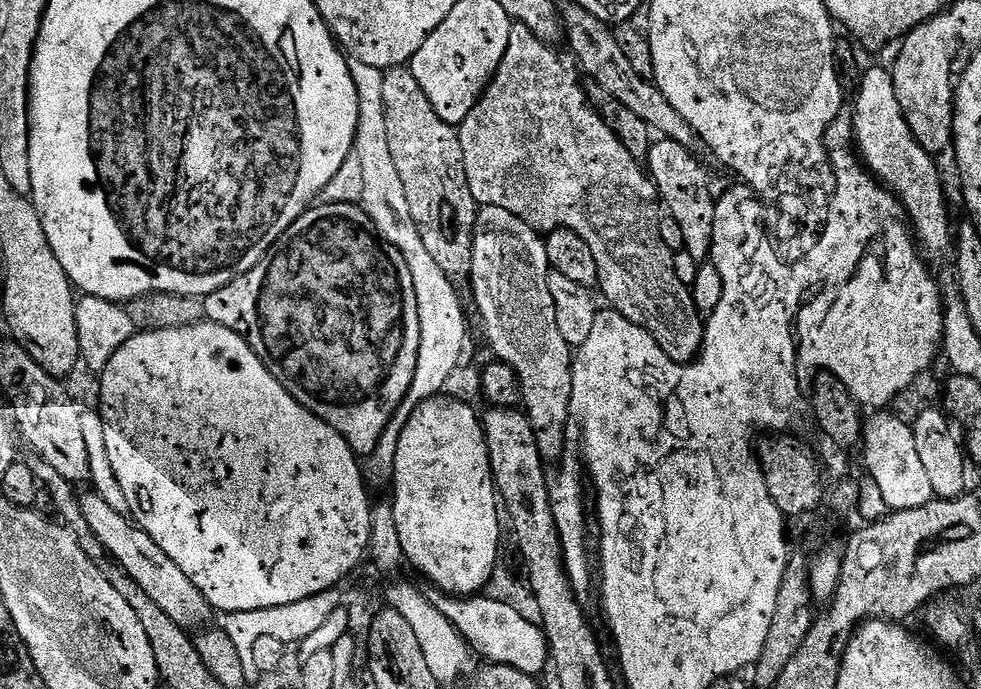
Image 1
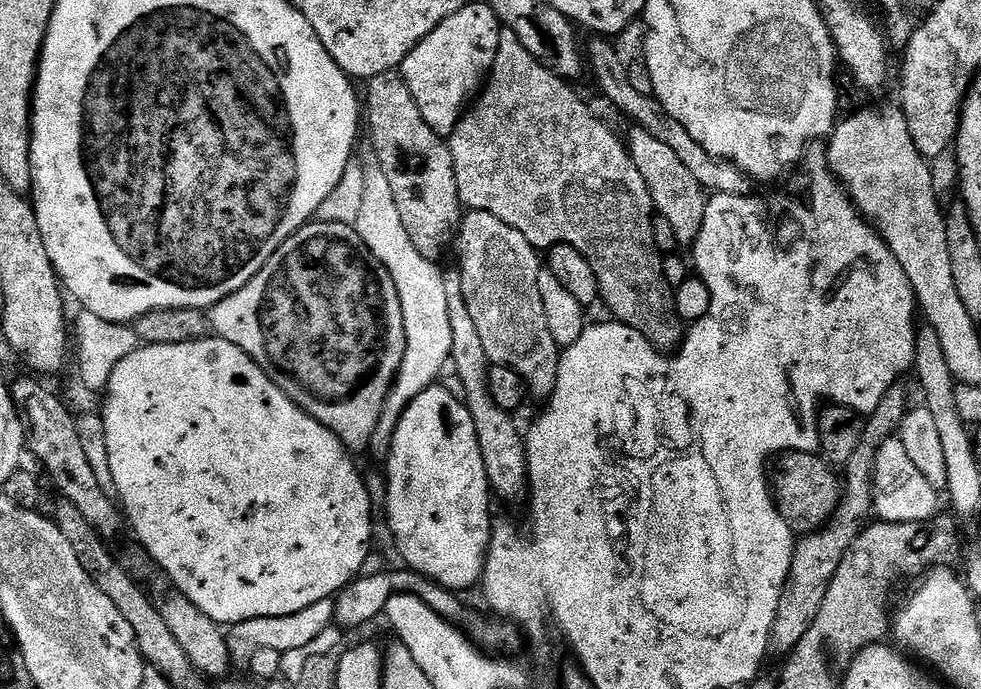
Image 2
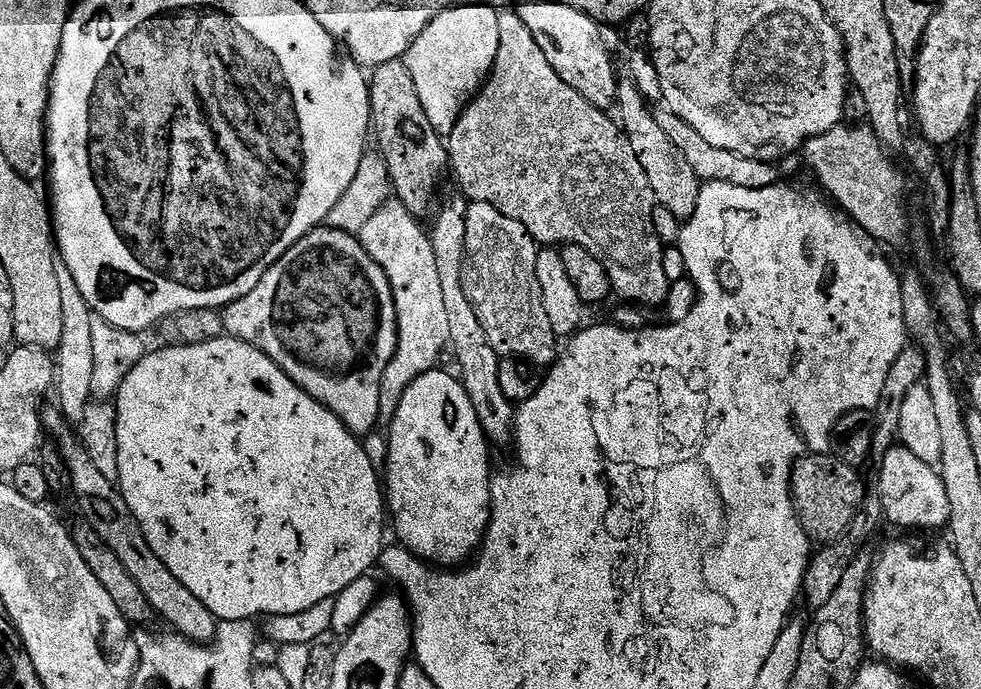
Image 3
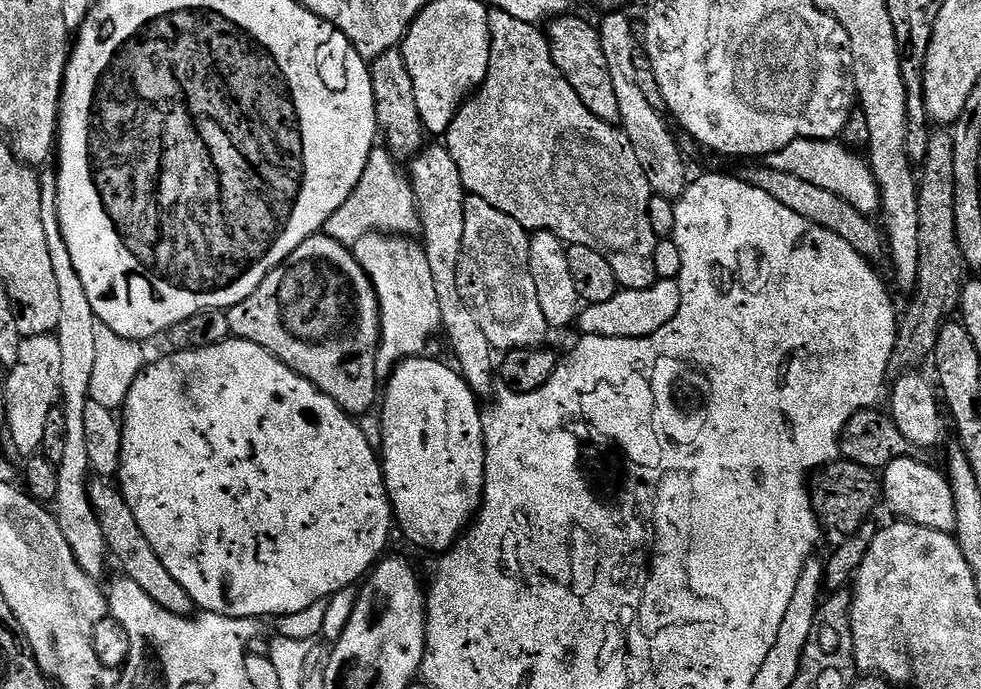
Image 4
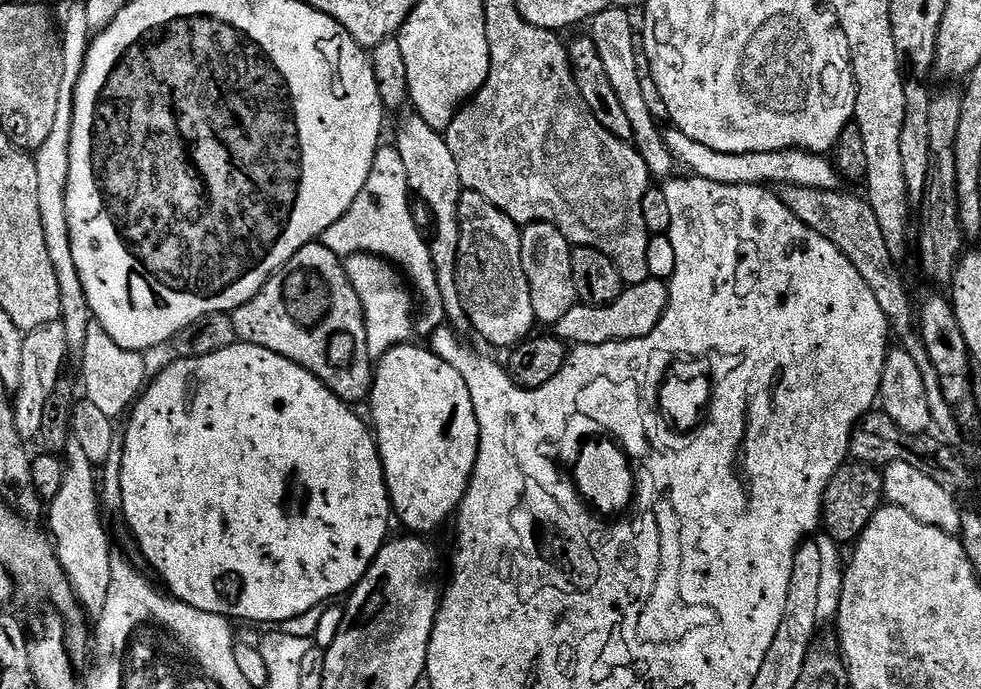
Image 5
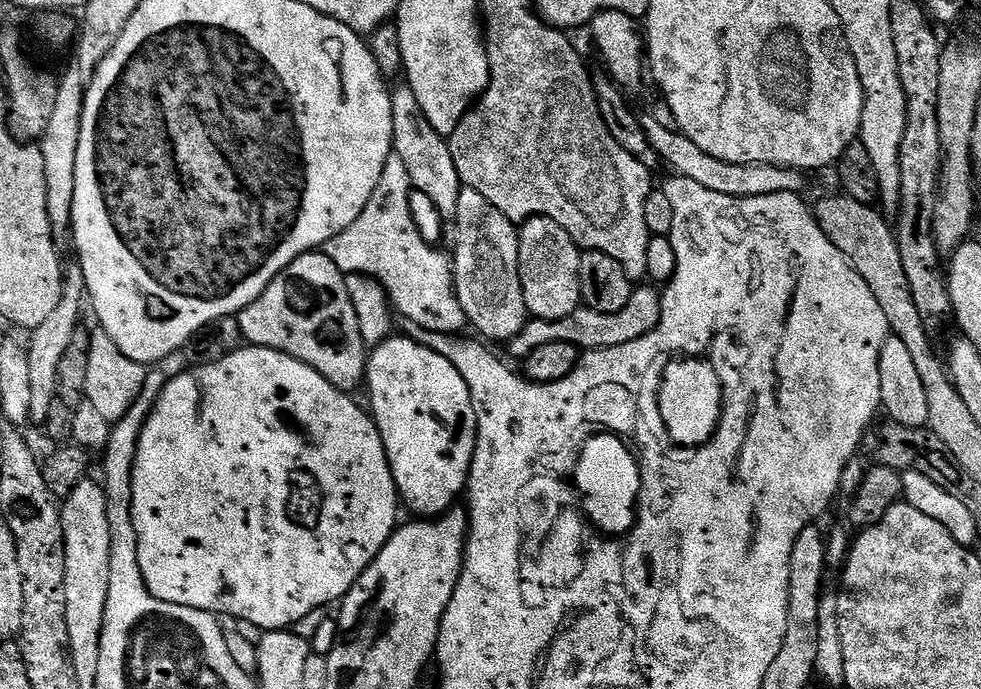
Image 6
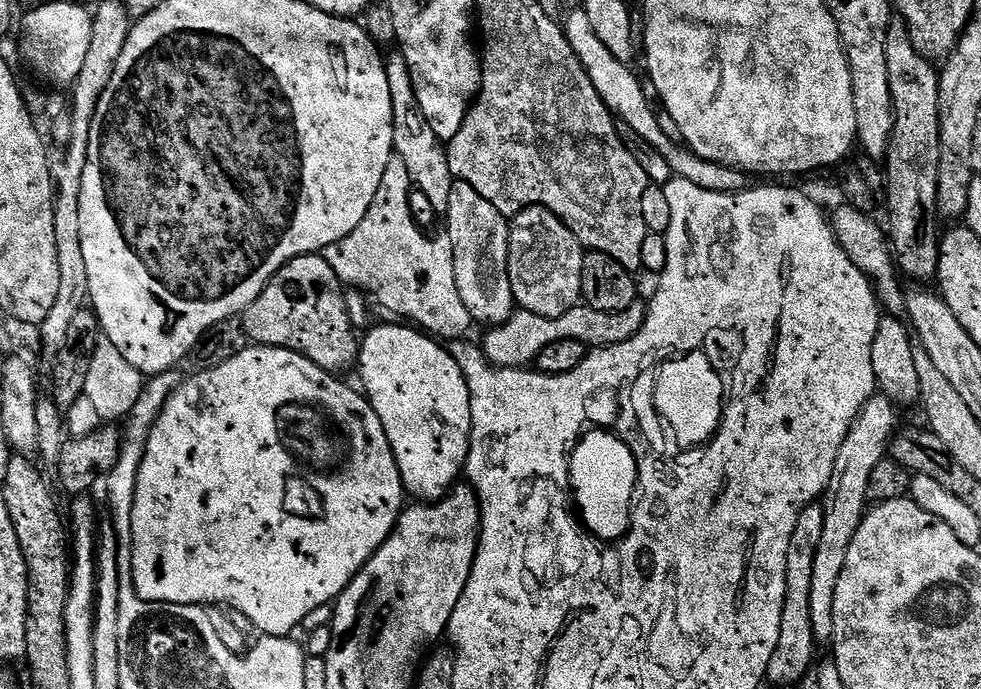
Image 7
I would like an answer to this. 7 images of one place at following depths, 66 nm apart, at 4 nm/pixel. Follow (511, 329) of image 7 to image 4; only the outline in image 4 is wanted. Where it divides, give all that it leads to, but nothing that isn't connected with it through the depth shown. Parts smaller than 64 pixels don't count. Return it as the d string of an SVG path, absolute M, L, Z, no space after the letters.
M657 279L656 283L646 290L630 290L629 288L617 290L614 298L610 298L610 302L587 305L579 313L578 328L581 328L579 331L585 336L646 338L662 330L662 326L666 326L666 322L670 322L670 318L678 314L678 306L682 306L680 281Z

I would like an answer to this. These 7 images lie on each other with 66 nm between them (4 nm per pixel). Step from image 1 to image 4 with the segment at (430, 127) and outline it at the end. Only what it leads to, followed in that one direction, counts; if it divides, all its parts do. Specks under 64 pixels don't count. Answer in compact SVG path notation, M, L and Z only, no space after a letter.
M393 50L371 61L370 82L374 86L376 123L382 133L383 143L397 161L411 161L412 157L425 147L426 133L422 118L418 114L418 106L414 98L414 82L410 78L410 70L406 70L403 51Z

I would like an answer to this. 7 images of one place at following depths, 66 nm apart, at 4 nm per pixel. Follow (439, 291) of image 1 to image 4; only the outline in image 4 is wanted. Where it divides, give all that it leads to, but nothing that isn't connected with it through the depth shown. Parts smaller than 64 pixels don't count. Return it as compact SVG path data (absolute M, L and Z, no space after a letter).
M369 238L355 245L354 251L361 261L377 260L380 264L368 264L366 271L372 283L376 285L376 295L380 298L380 347L376 350L376 375L387 378L404 360L421 355L420 352L432 340L435 332L441 331L440 311L438 310L438 294L434 290L434 282L430 278L430 266L422 263L422 248L419 243L411 244L404 238Z

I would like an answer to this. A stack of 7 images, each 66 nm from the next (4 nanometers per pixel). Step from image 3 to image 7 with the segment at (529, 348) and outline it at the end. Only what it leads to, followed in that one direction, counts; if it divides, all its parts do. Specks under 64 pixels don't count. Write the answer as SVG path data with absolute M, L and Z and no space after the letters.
M456 180L450 190L450 202L446 213L448 232L446 238L454 254L454 278L458 282L458 294L466 302L473 321L477 325L504 324L517 311L514 290L510 286L510 220L503 216L474 186Z

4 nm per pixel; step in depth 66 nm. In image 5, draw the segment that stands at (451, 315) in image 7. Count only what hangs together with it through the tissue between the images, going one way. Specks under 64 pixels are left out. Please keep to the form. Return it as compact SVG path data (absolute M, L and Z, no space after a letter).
M381 143L374 156L374 166L370 168L370 178L366 178L366 186L362 186L362 194L358 194L358 198L354 198L354 206L350 206L350 210L346 210L346 214L342 214L342 218L338 218L338 222L334 222L334 226L320 236L319 243L325 244L335 256L341 258L360 256L365 252L368 256L376 256L372 258L395 266L401 273L404 271L408 275L407 283L428 307L424 324L425 329L431 330L445 323L444 303L438 290L438 274L434 272L432 250L425 233L424 236L420 233L412 217L411 203L402 154L398 154L391 143Z

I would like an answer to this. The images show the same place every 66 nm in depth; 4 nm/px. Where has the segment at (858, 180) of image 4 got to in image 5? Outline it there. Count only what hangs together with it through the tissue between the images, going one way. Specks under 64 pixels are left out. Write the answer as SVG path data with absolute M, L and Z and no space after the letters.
M674 126L664 132L664 141L681 169L689 168L687 171L691 175L702 178L706 182L718 182L722 186L793 184L814 190L837 190L842 184L842 177L836 171L835 163L824 154L799 150L726 154L722 150L710 150L710 146L702 146L702 142L694 142L694 138L686 138L686 134L682 134Z

